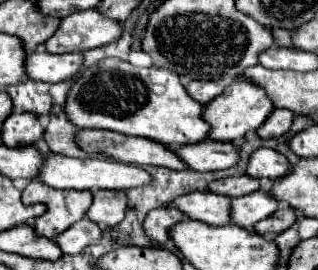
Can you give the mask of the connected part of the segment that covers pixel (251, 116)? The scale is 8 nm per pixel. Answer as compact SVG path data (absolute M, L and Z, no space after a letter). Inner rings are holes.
M238 77L234 79L214 101L210 101L206 105L206 121L210 121L212 131L210 131L210 139L214 141L236 141L246 137L250 131L256 131L274 111L274 103L268 97L268 93L258 87L256 83Z

